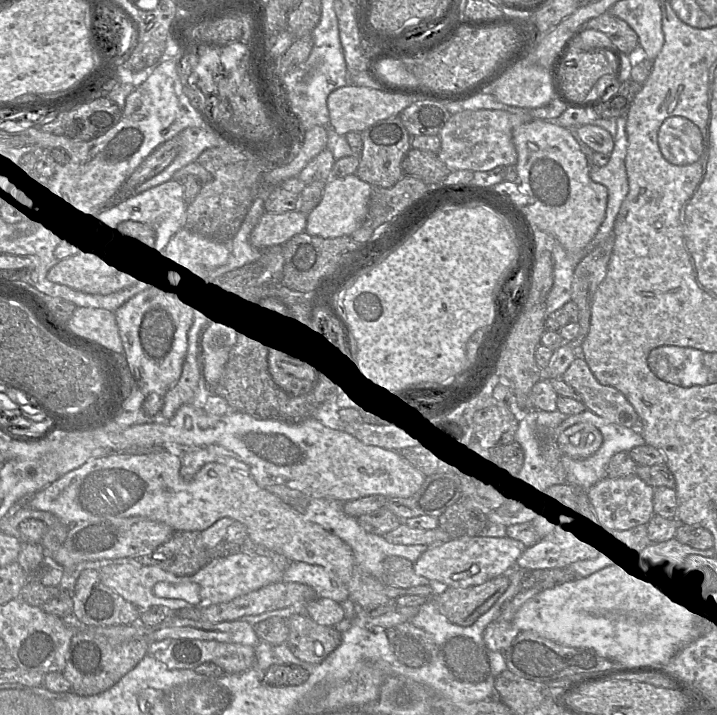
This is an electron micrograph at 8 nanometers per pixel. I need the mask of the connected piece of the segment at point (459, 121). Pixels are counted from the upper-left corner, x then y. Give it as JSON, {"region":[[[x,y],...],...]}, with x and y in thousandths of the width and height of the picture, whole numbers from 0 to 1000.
{"region":[[[647,154],[629,161],[612,185],[614,224],[628,236],[683,239],[693,232],[720,231],[722,217],[715,199],[715,182],[743,169],[738,158],[711,158],[704,154]]]}

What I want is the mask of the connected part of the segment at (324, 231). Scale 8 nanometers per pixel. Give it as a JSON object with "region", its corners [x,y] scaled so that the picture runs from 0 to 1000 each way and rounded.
{"region":[[[497,243],[460,249],[455,255],[446,284],[428,301],[425,324],[449,333],[490,330],[512,303],[519,264],[515,256]]]}

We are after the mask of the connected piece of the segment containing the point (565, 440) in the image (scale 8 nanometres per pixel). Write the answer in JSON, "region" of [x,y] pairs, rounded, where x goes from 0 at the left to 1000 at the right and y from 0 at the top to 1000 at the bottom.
{"region":[[[823,592],[801,593],[778,610],[782,634],[805,643],[826,638],[840,620],[838,604]]]}

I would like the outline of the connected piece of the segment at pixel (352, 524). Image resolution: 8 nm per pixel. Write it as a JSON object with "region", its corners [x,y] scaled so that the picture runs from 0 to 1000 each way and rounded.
{"region":[[[437,697],[424,713],[424,720],[430,727],[446,734],[484,759],[492,771],[497,790],[506,801],[530,810],[533,786],[537,780],[556,778],[576,787],[597,768],[598,764],[593,762],[548,761],[538,757],[533,748],[527,750],[512,744],[502,736],[497,724],[481,719],[480,703],[462,697]]]}

